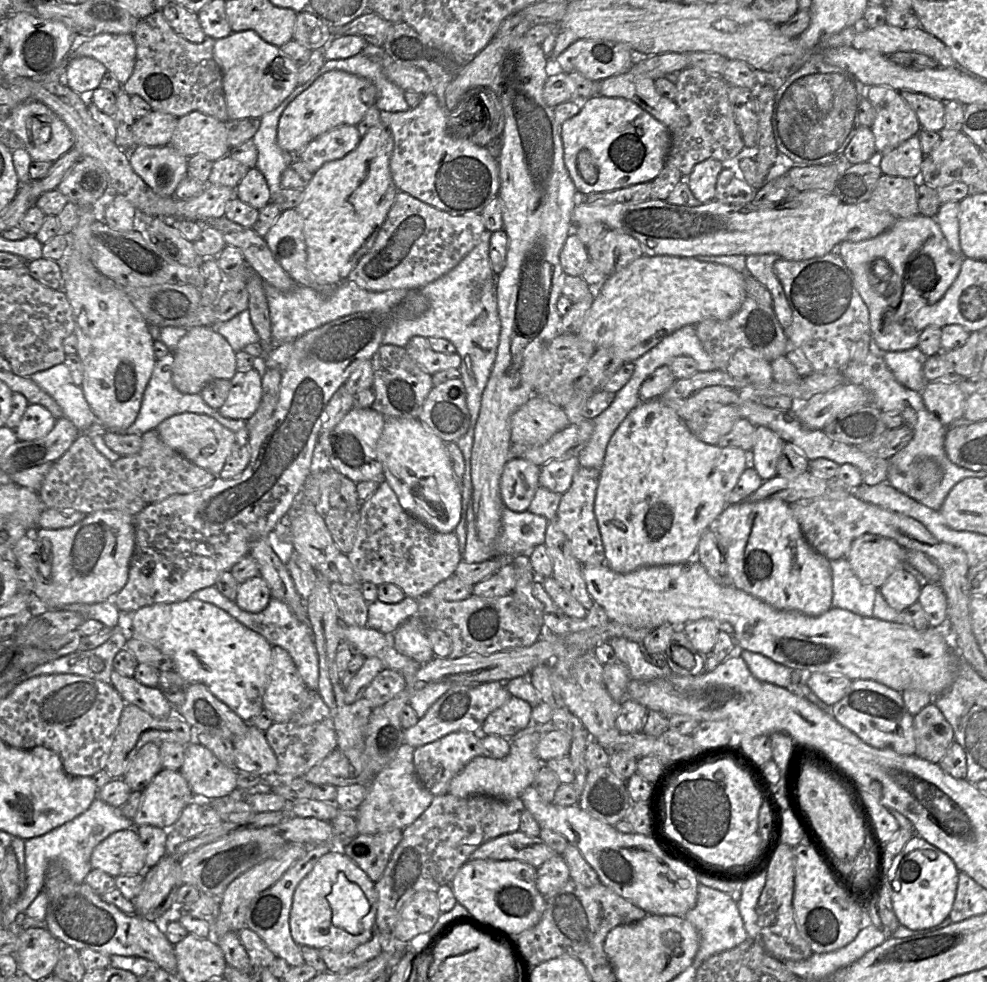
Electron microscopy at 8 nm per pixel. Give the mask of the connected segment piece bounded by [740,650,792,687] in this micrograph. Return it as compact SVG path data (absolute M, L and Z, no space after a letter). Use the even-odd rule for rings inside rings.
M742 650L740 657L746 662L750 672L758 680L781 687L789 687L792 669L762 654L748 650Z

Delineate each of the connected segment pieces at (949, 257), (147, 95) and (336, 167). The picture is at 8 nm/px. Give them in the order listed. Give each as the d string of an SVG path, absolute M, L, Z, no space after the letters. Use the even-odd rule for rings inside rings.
M920 214L907 219L897 219L890 229L874 238L842 242L836 250L868 308L871 340L881 351L904 351L917 346L920 332L914 327L914 315L919 309L937 303L944 296L957 278L965 258L951 251L935 218ZM876 261L881 261L882 266L878 267ZM875 267L878 267L876 272L879 275L883 276L882 268L890 277L894 292L901 289L901 301L897 307L889 305L884 296L871 287L874 279L871 270Z
M161 10L140 19L133 33L136 45L136 61L133 72L123 84L129 95L139 95L154 111L170 113L180 118L192 111L213 116L222 122L229 121L222 84L222 72L213 57L215 39L206 37L201 43L193 43L177 34L168 24Z
M387 115L361 137L359 144L345 157L322 165L302 190L302 200L295 208L303 223L307 268L321 284L340 284L347 280L360 258L372 247L394 202L397 188L390 172L393 137Z

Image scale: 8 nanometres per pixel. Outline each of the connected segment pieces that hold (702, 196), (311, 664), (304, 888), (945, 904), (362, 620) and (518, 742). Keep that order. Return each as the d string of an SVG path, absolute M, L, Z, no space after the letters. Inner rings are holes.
M708 158L696 164L687 176L687 184L693 196L702 204L715 200L715 187L722 162Z
M215 586L196 591L190 598L209 602L218 606L244 626L263 636L272 646L279 646L285 649L292 657L306 687L317 691L319 666L311 627L308 622L300 620L288 605L272 597L263 611L259 613L247 612L241 609L235 601L231 601L222 595Z
M330 851L296 887L289 917L290 932L299 945L353 950L368 941L375 931L378 895L375 882L345 853Z
M915 834L893 858L887 871L892 907L900 925L922 930L945 920L955 900L959 872L949 855Z
M331 583L330 592L338 609L338 618L344 626L365 627L368 617L368 602L358 586Z
M532 723L511 738L509 754L500 759L477 756L473 758L451 781L448 793L456 797L468 797L483 794L503 800L521 797L526 788L533 784L534 778L542 765L536 754L536 745L548 726Z

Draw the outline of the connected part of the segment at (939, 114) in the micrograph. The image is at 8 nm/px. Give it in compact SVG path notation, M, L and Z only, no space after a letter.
M902 90L899 93L915 112L923 130L939 132L944 128L944 105L946 102L909 90Z

